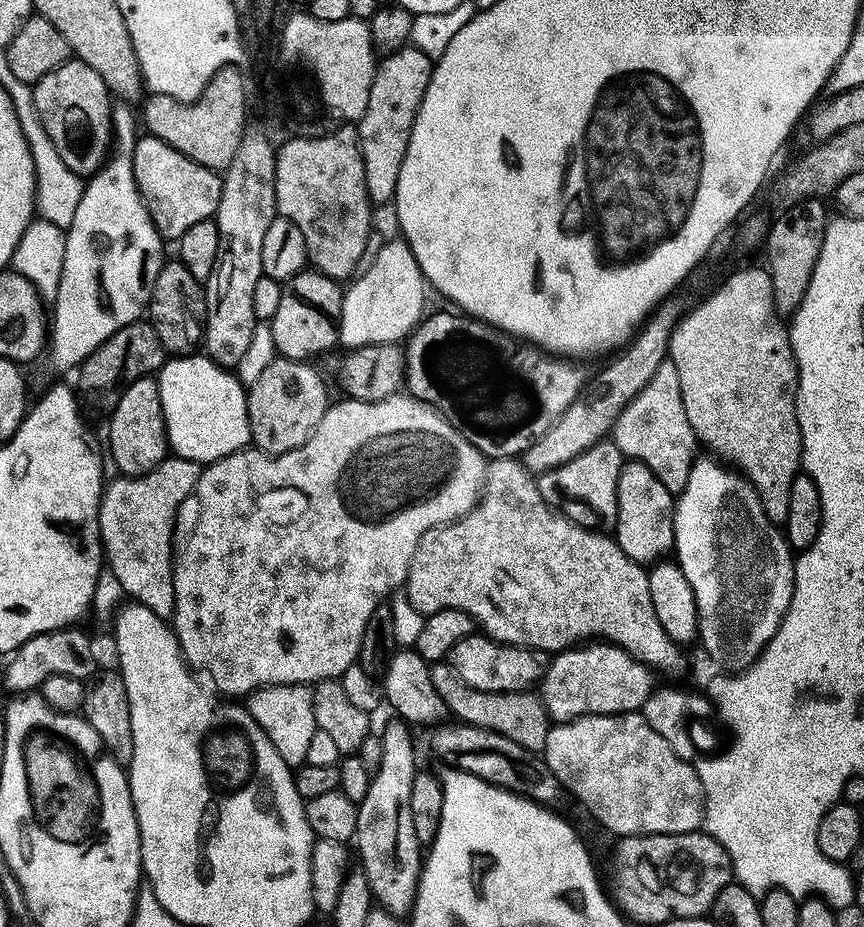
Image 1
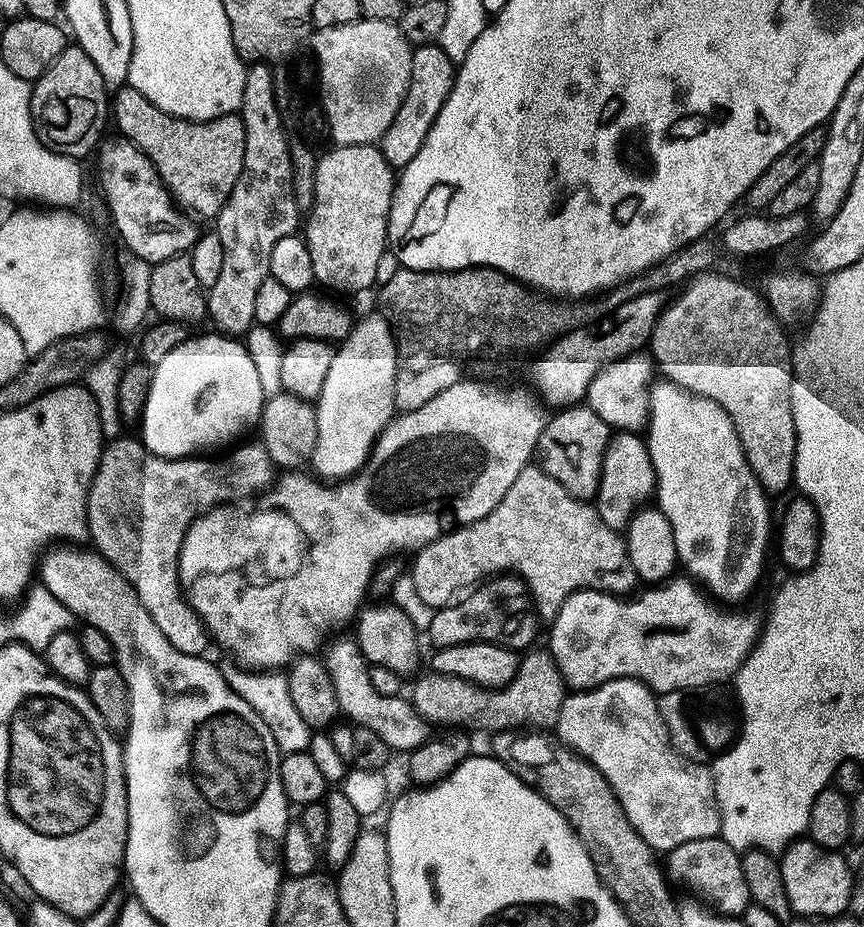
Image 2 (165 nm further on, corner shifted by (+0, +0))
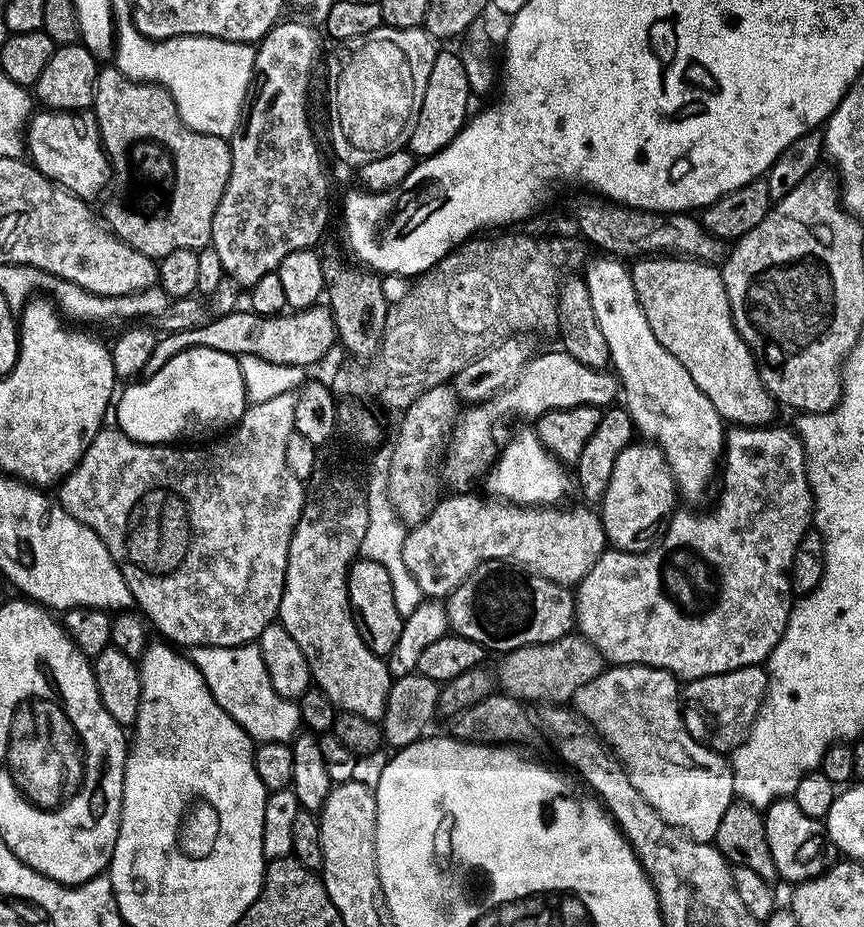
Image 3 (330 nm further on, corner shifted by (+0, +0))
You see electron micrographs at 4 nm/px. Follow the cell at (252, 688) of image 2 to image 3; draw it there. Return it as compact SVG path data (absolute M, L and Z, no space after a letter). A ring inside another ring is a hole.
M259 643L239 644L233 648L210 646L193 647L190 652L192 665L200 671L210 694L238 722L243 732L248 733L253 741L265 744L291 741L301 731L300 705L295 700L282 698L266 674L266 662L262 662Z

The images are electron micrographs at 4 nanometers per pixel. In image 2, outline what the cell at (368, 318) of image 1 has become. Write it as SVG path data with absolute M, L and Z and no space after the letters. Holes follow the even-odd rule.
M384 314L357 319L348 336L333 351L322 394L314 401L318 438L310 468L319 479L339 482L355 476L367 464L376 439L394 416L396 362L398 353L394 329Z

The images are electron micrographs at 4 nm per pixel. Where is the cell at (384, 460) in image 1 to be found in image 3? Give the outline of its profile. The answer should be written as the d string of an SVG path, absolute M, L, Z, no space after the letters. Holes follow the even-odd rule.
M555 350L533 356L530 363L524 367L522 374L505 392L499 392L488 400L481 400L465 407L455 421L452 433L447 440L446 451L442 456L442 476L456 494L464 494L476 479L487 477L497 455L496 427L511 416L521 416L529 422L535 421L542 414L577 408L592 404L604 410L617 403L622 389L619 380L611 371L603 368L591 368L569 352Z

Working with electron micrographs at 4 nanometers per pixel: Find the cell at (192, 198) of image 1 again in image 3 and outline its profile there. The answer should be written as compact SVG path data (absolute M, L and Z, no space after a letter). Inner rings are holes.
M40 110L28 121L26 156L33 167L84 201L92 202L107 189L112 165L104 153L104 143L91 111L57 112Z

